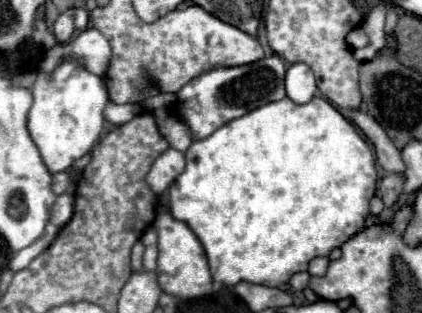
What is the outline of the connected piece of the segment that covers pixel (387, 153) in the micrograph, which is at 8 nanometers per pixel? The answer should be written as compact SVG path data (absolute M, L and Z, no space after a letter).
M352 111L352 121L364 131L368 141L374 145L378 165L386 173L404 175L404 161L400 157L400 151L392 145L392 141L384 133L384 129L380 129L380 125L368 113L362 113L362 111Z

